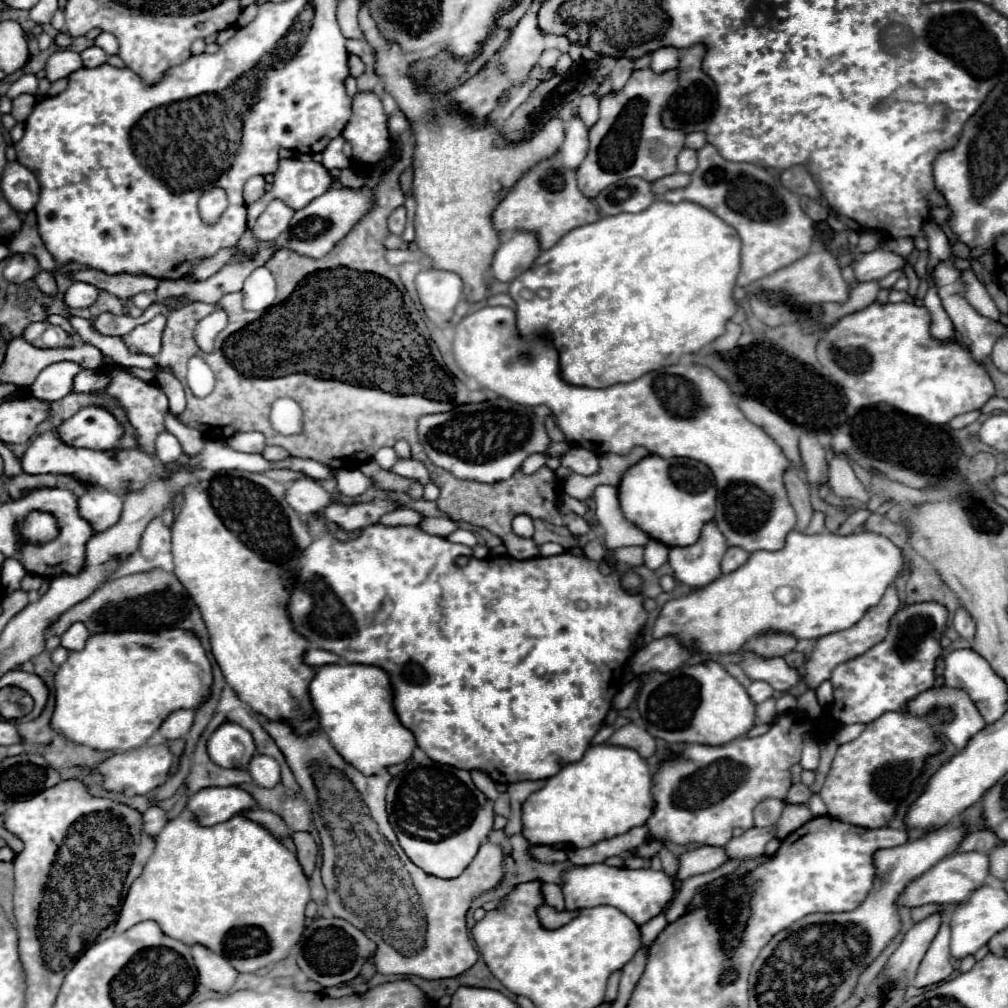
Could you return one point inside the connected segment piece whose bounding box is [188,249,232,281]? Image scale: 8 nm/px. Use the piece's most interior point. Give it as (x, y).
(208, 267)

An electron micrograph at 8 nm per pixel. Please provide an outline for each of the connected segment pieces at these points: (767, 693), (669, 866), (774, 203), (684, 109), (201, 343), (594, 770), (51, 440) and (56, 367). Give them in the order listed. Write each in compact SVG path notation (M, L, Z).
M754 681L750 687L748 687L748 695L754 703L762 703L766 699L770 699L774 695L774 689L770 689L770 685L766 685L764 681Z
M662 847L658 855L660 855L660 859L662 859L662 869L664 869L672 879L674 879L674 885L676 885L676 887L680 887L680 885L682 885L682 881L678 881L678 879L676 879L676 871L678 871L678 859L676 859L676 855L674 855L674 853L670 853L670 851L668 851L668 847Z
M704 145L698 151L698 167L694 169L694 173L690 177L692 177L692 181L684 189L672 189L672 191L664 193L664 199L672 201L672 203L694 201L694 203L714 211L728 225L734 225L734 229L738 231L738 235L742 239L742 269L738 275L740 287L746 287L762 277L772 275L774 271L802 259L810 251L814 235L816 235L812 219L800 209L798 197L794 193L790 193L786 187L782 187L780 181L776 177L772 177L766 169L752 165L752 163L726 161L724 157L720 157L720 153L712 145Z
M694 45L680 51L678 63L678 91L672 95L668 103L668 111L662 111L662 125L668 129L682 129L684 133L704 131L708 121L716 111L716 85L714 81L702 71L702 57L706 53L704 45Z
M222 309L212 311L210 315L206 315L204 319L198 321L196 331L194 331L194 339L198 343L198 347L206 353L212 351L214 347L214 337L226 327L226 313Z
M606 743L594 745L580 761L562 767L540 791L526 799L522 807L522 835L534 845L568 843L574 847L590 847L644 825L654 803L650 789L652 773L638 753Z
M50 429L46 433L40 433L30 443L28 451L22 457L22 469L26 473L74 475L74 477L80 477L80 481L92 481L98 487L104 487L110 491L122 491L122 485L126 485L126 481L130 481L130 477L134 477L134 481L146 481L146 477L150 477L150 473L154 473L154 459L142 451L118 451L118 453L114 453L114 457L110 457L110 453L98 453L92 449L72 447L72 445L62 443L56 429Z
M62 361L62 363L48 365L36 377L36 381L28 387L28 391L32 391L32 397L40 399L40 401L62 399L64 395L68 395L72 391L74 377L80 371L84 371L84 367L78 365L78 363L72 363L72 361Z

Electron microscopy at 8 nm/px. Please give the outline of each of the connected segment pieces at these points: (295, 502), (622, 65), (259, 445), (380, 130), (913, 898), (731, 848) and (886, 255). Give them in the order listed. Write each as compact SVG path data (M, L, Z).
M310 477L290 481L284 497L286 497L288 505L300 515L310 515L314 511L322 511L332 501L332 495L326 493L324 487L316 479L310 479Z
M632 59L616 61L616 67L614 67L614 71L610 73L612 93L618 93L618 91L626 85L626 81L628 81L628 79L630 79L630 75L632 75L632 65L634 65L634 61L632 61Z
M236 433L226 443L242 453L260 453L266 447L262 433Z
M358 93L352 99L352 117L342 131L342 137L352 143L352 159L360 165L374 165L382 161L390 149L390 135L388 135L388 117L384 113L382 101L376 93Z
M952 853L944 859L940 859L934 867L930 867L924 875L910 881L902 895L898 897L898 905L904 907L920 907L926 903L936 905L952 905L958 901L966 901L970 891L984 885L984 879L988 875L988 855L986 853Z
M752 827L744 831L740 837L732 837L726 845L724 851L728 859L754 859L764 855L766 843L774 837L774 827Z
M874 249L870 253L862 253L858 259L852 261L854 277L858 283L862 281L876 281L886 277L894 269L902 269L906 259L898 257L888 249Z

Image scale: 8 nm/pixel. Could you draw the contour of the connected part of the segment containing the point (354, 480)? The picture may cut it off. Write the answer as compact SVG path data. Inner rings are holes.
M358 467L354 469L340 469L336 471L336 481L338 481L338 491L348 495L348 497L358 497L362 495L374 481L364 475Z

